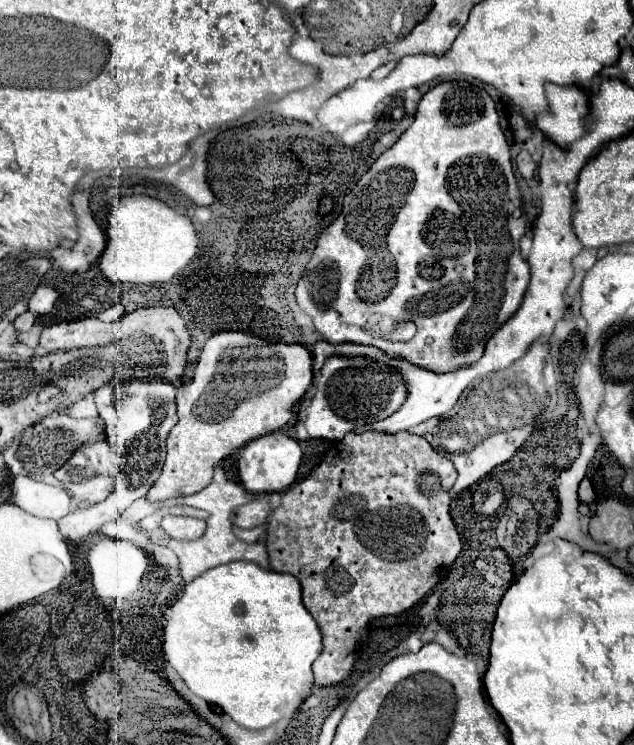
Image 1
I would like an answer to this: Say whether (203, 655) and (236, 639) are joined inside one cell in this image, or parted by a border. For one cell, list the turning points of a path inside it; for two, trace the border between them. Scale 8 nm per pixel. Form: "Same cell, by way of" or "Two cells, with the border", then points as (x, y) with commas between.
Same cell, by way of (219, 653)

